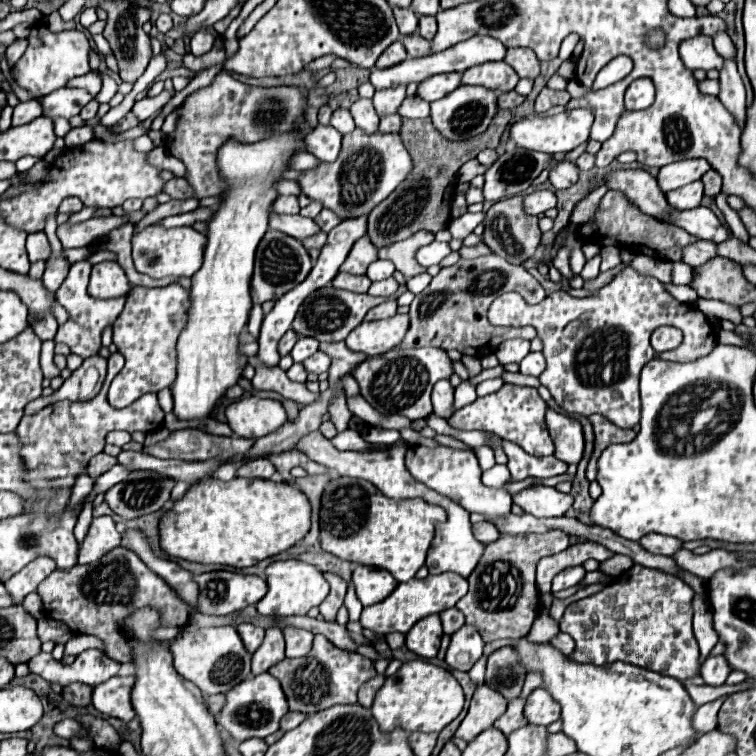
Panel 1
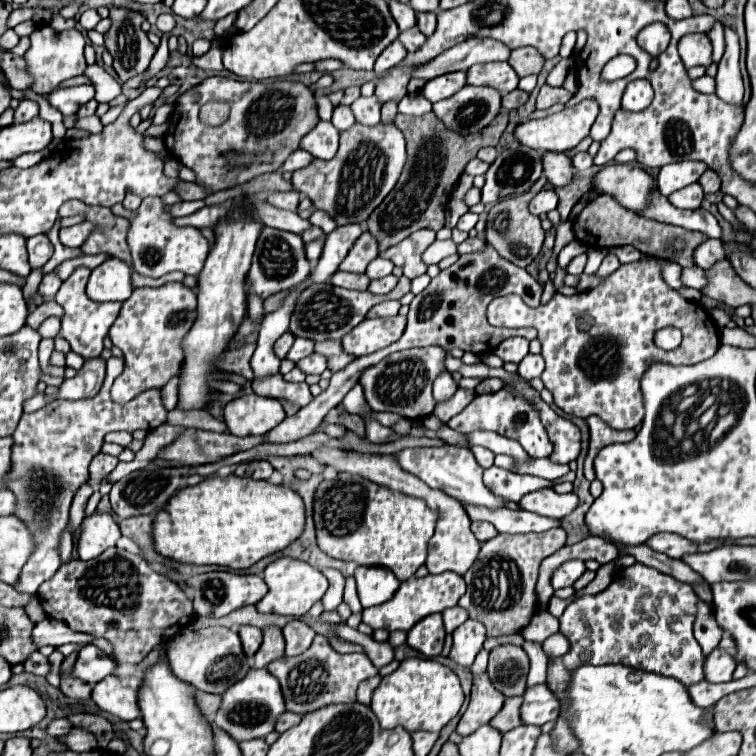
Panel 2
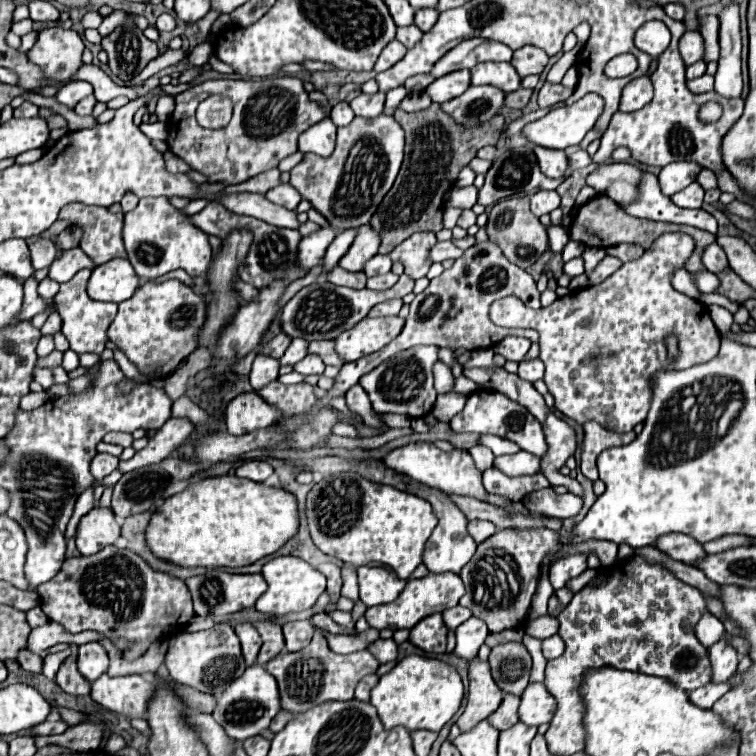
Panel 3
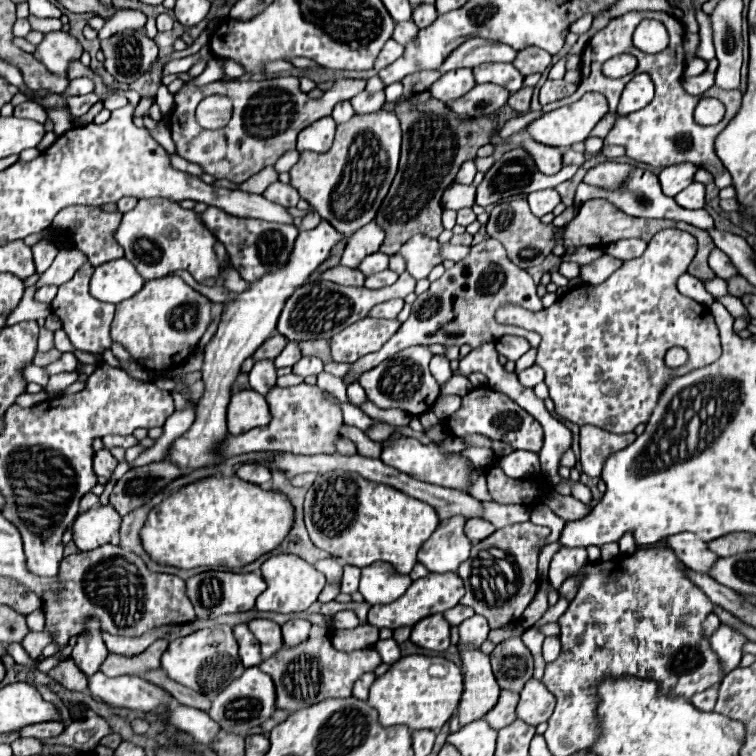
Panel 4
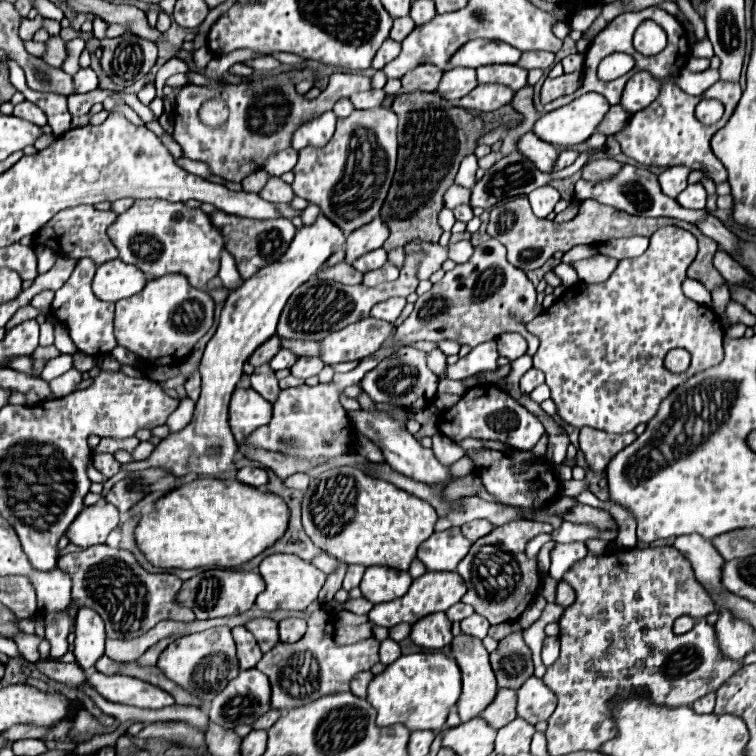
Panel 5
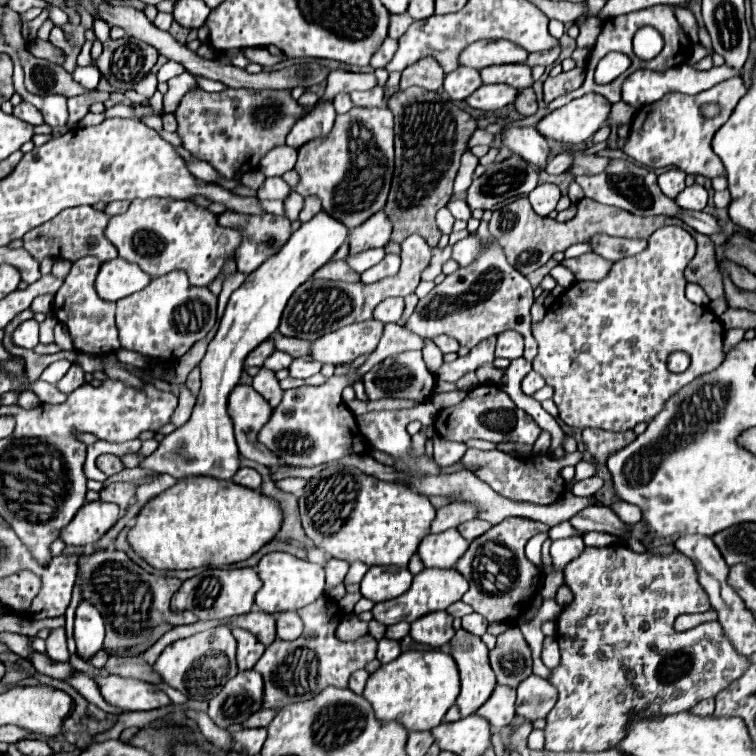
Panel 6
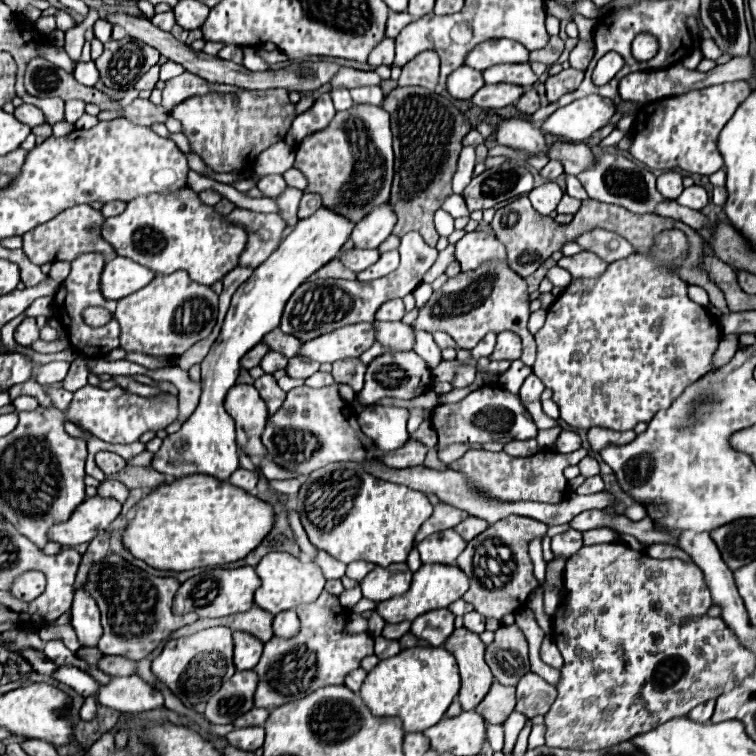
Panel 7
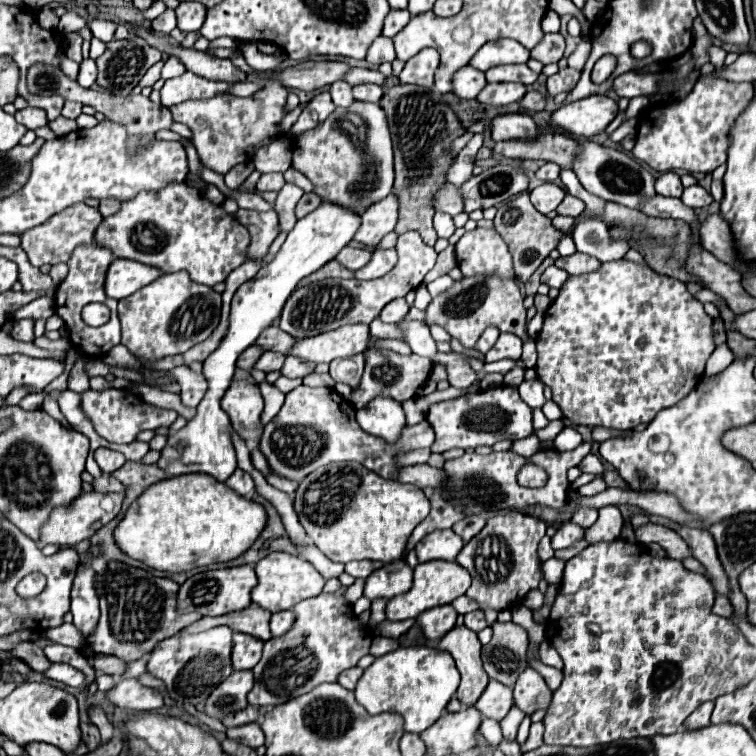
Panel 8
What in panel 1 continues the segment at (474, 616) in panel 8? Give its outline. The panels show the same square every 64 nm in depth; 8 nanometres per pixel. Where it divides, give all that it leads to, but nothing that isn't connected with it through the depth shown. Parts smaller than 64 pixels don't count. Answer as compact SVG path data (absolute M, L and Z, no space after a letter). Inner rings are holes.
M462 626L458 632L452 634L448 652L446 652L446 664L468 672L480 658L482 658L484 642L474 626Z

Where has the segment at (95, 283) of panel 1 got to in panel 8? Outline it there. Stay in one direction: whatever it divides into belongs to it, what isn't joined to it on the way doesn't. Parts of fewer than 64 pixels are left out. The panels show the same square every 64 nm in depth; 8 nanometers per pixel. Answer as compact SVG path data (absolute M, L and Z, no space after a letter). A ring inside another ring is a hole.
M116 258L106 272L106 284L104 284L106 296L114 300L128 298L130 294L148 286L160 274L162 272L158 268L152 268L134 260L126 260L126 258Z

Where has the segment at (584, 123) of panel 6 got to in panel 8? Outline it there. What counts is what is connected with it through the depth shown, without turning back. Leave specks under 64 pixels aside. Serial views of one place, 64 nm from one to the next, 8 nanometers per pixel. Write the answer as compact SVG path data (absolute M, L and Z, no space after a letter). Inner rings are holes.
M588 96L558 108L550 118L552 130L564 130L574 140L586 140L600 134L616 116L618 104L608 96Z

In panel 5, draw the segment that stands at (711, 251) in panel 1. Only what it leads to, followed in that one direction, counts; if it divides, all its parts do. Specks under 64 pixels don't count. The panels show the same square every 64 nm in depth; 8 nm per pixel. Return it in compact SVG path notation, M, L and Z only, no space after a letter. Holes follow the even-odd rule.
M718 250L716 254L714 254L714 268L724 276L724 280L726 282L732 282L732 284L736 284L736 282L752 282L752 278L750 278L750 274L734 260L734 258L730 258L726 252L722 252L722 250Z

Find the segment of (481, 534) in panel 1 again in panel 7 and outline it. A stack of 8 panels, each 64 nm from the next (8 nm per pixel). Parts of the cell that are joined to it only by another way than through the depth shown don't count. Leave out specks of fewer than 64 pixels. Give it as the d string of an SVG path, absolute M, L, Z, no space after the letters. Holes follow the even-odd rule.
M468 516L468 520L460 522L454 530L456 530L464 540L472 540L472 538L476 538L480 532L484 532L484 528L488 528L488 526L490 526L488 522L480 520L480 518L474 518L474 516Z

